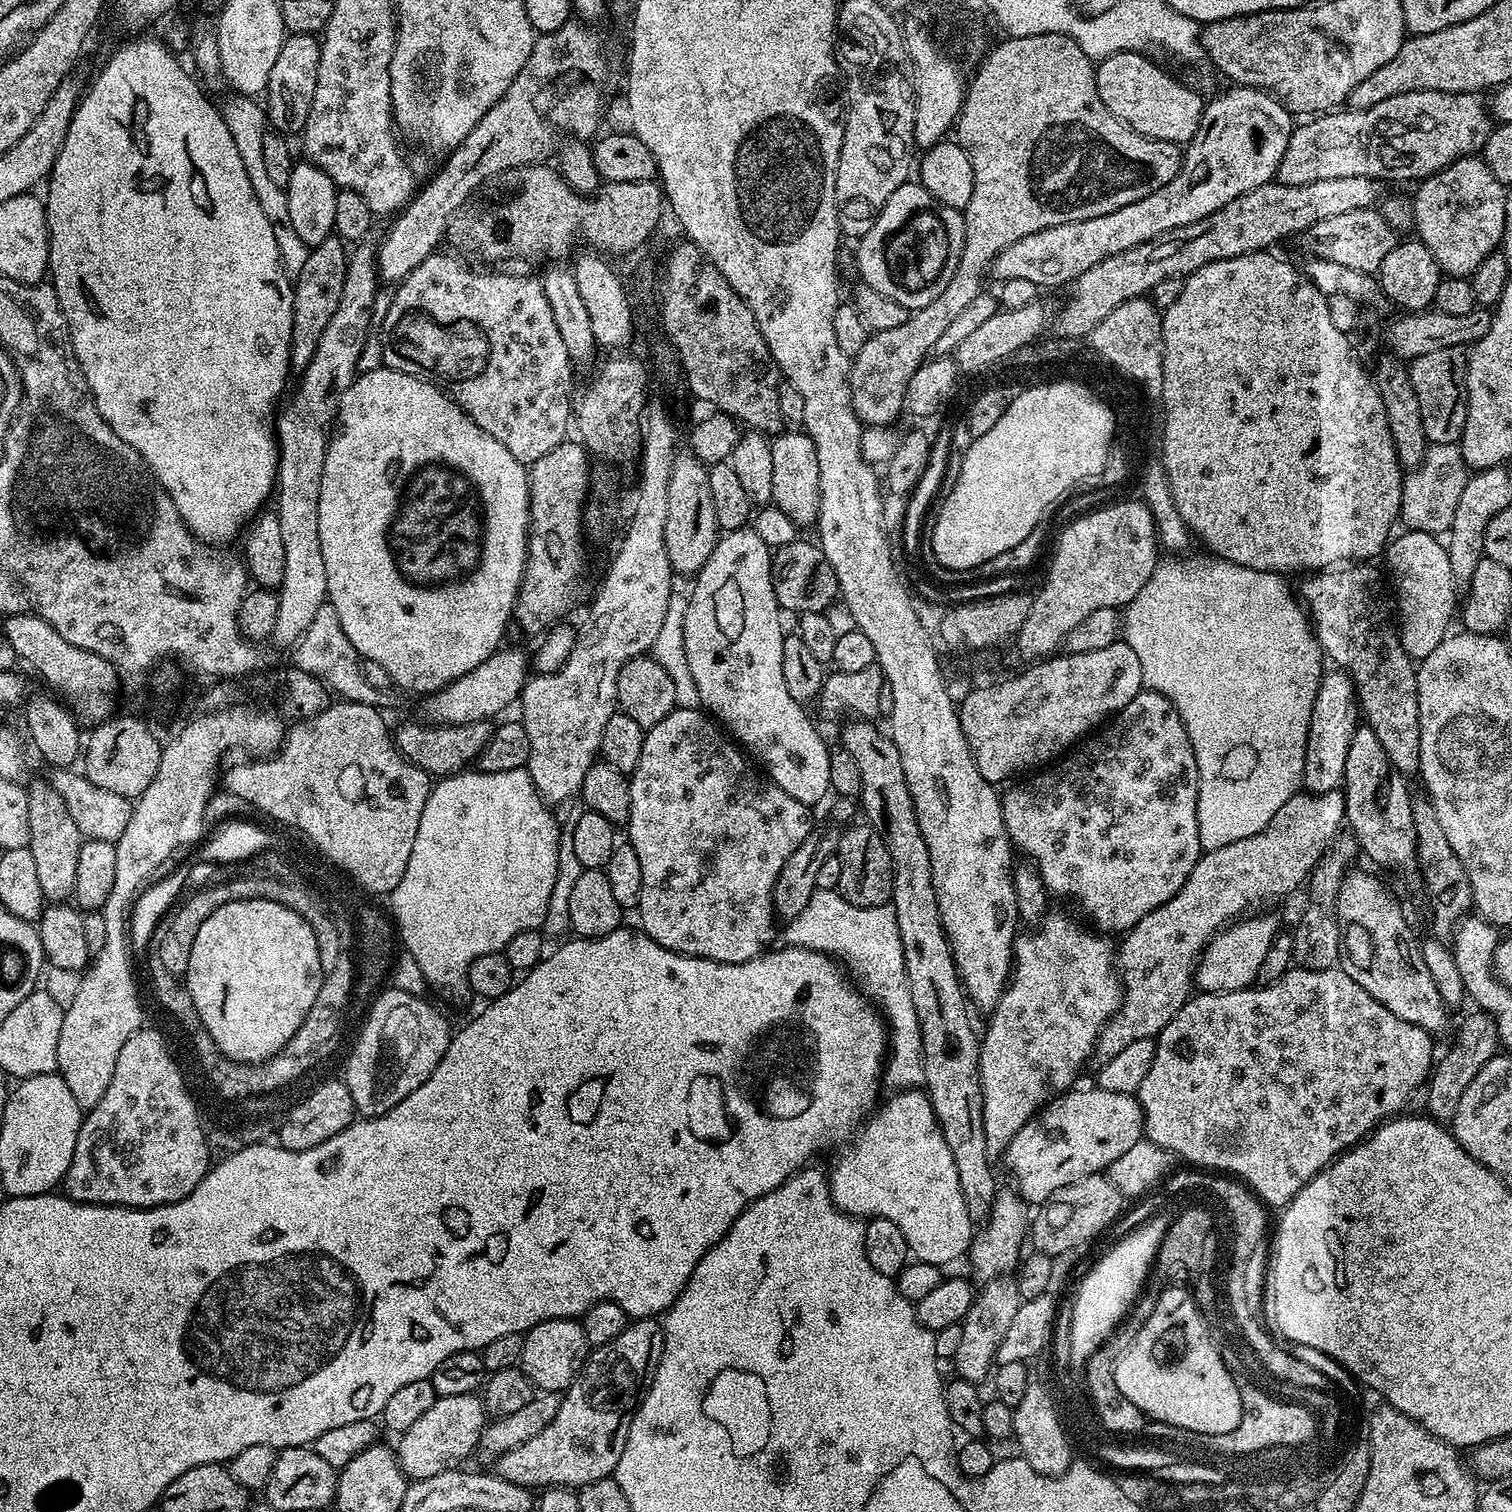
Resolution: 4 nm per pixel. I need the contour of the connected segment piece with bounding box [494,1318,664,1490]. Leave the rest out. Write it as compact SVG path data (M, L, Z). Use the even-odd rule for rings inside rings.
M636 1318L626 1326L626 1330L622 1330L622 1334L618 1334L618 1338L614 1338L614 1342L606 1342L606 1346L601 1348L592 1348L580 1375L561 1395L554 1422L550 1422L542 1434L530 1438L530 1442L522 1442L522 1446L501 1454L494 1464L498 1475L533 1490L550 1487L579 1490L590 1482L609 1479L616 1471L618 1458L622 1458L622 1450L630 1434L632 1415L636 1413L654 1378L654 1370L658 1370L663 1341L664 1330L659 1319Z

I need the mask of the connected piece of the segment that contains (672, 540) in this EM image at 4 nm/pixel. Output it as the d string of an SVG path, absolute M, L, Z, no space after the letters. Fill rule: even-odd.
M677 451L670 474L670 510L664 535L673 573L695 574L708 561L708 555L711 554L713 543L718 536L717 529L710 523L712 521L714 510L710 502L708 468L700 463L695 452Z

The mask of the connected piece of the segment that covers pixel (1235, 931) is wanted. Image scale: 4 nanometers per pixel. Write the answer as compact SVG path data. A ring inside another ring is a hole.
M1252 914L1247 918L1241 918L1220 929L1209 940L1200 956L1199 964L1196 965L1194 984L1200 992L1233 992L1249 987L1255 981L1258 966L1262 966L1266 950L1270 950L1272 939L1278 935L1275 918L1260 915L1264 914Z

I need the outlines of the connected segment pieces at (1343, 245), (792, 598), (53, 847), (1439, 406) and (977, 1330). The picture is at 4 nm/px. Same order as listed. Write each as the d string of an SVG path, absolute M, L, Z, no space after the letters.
M1363 208L1314 222L1314 226L1299 234L1298 241L1308 251L1309 257L1317 256L1326 262L1339 262L1341 266L1376 274L1382 266L1382 258L1386 258L1386 254L1390 254L1392 247L1398 243L1398 236L1376 208Z
M797 538L790 542L790 546L775 549L772 557L772 585L776 603L785 613L827 613L828 608L840 600L838 578L830 562L826 562L826 554L822 554L819 543L812 541L811 544L804 538Z
M51 782L27 785L26 791L28 794L28 825L30 826L27 848L30 850L30 854L34 854L34 863L38 873L38 883L42 886L42 894L45 901L48 902L67 901L74 890L74 877L78 871L78 850L82 843L78 825L70 816L66 802L62 802L62 794L58 794L58 790Z
M1463 347L1436 350L1413 359L1408 369L1410 382L1414 382L1414 394L1418 394L1418 406L1422 406L1422 430L1429 444L1459 444L1466 426L1466 374L1468 358Z
M1001 1274L995 1280L987 1281L984 1289L975 1293L970 1310L962 1322L962 1342L958 1345L958 1354L954 1358L955 1375L961 1380L979 1382L987 1381L996 1364L998 1346L1002 1346L1002 1338L1006 1338L1006 1330L1010 1330L1010 1322L1014 1314L1018 1314L1021 1306L1018 1286L1011 1275Z

